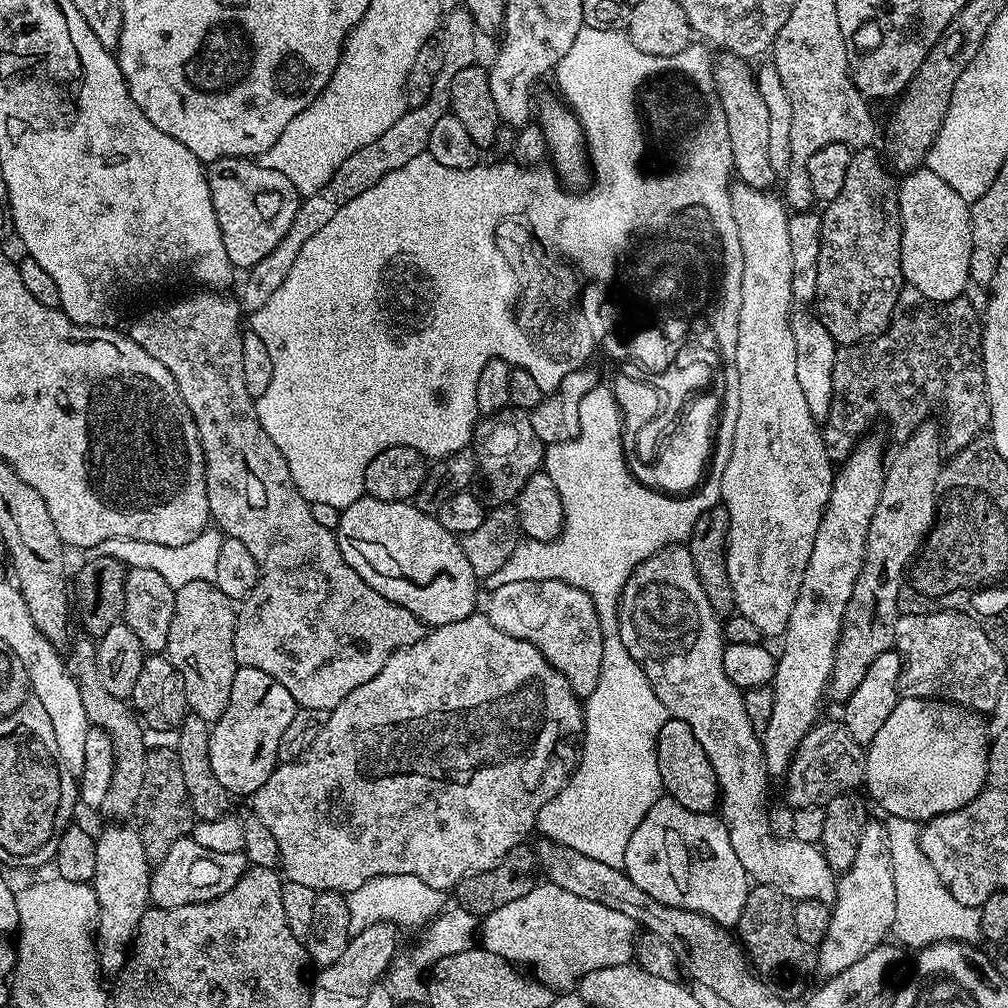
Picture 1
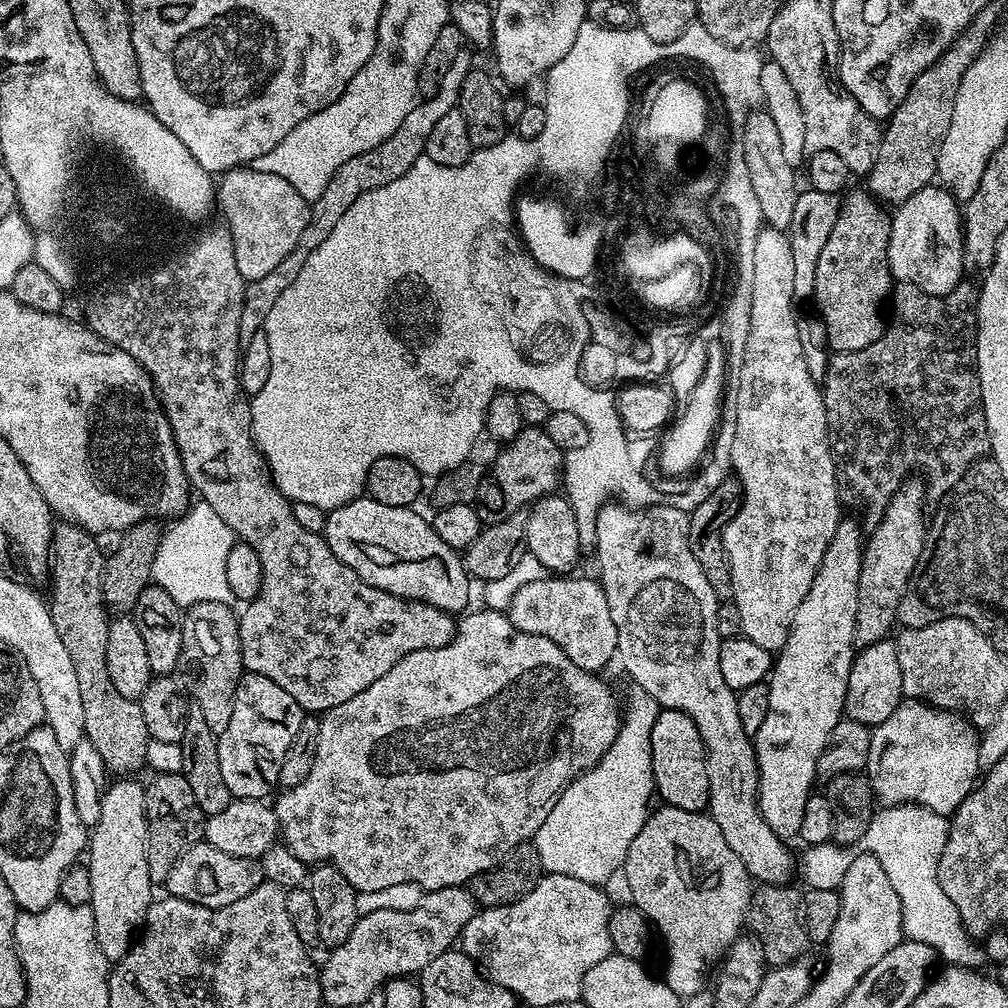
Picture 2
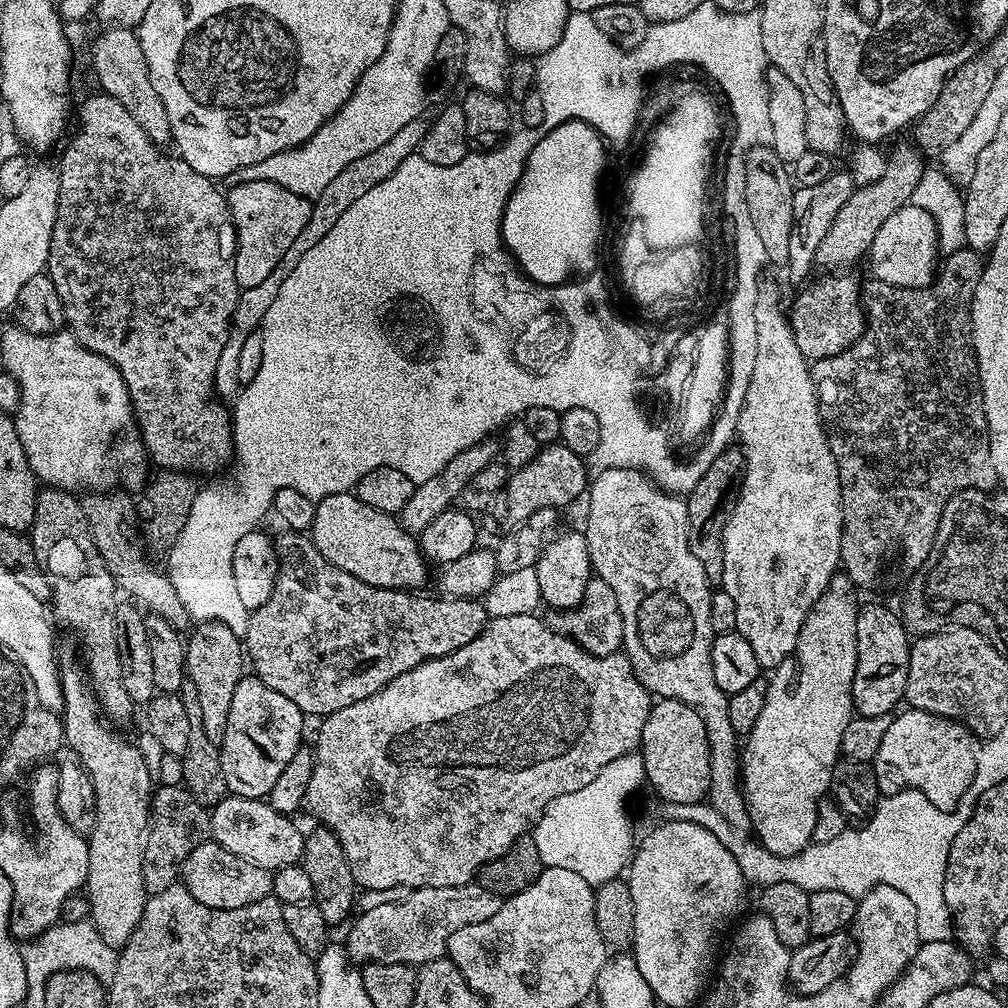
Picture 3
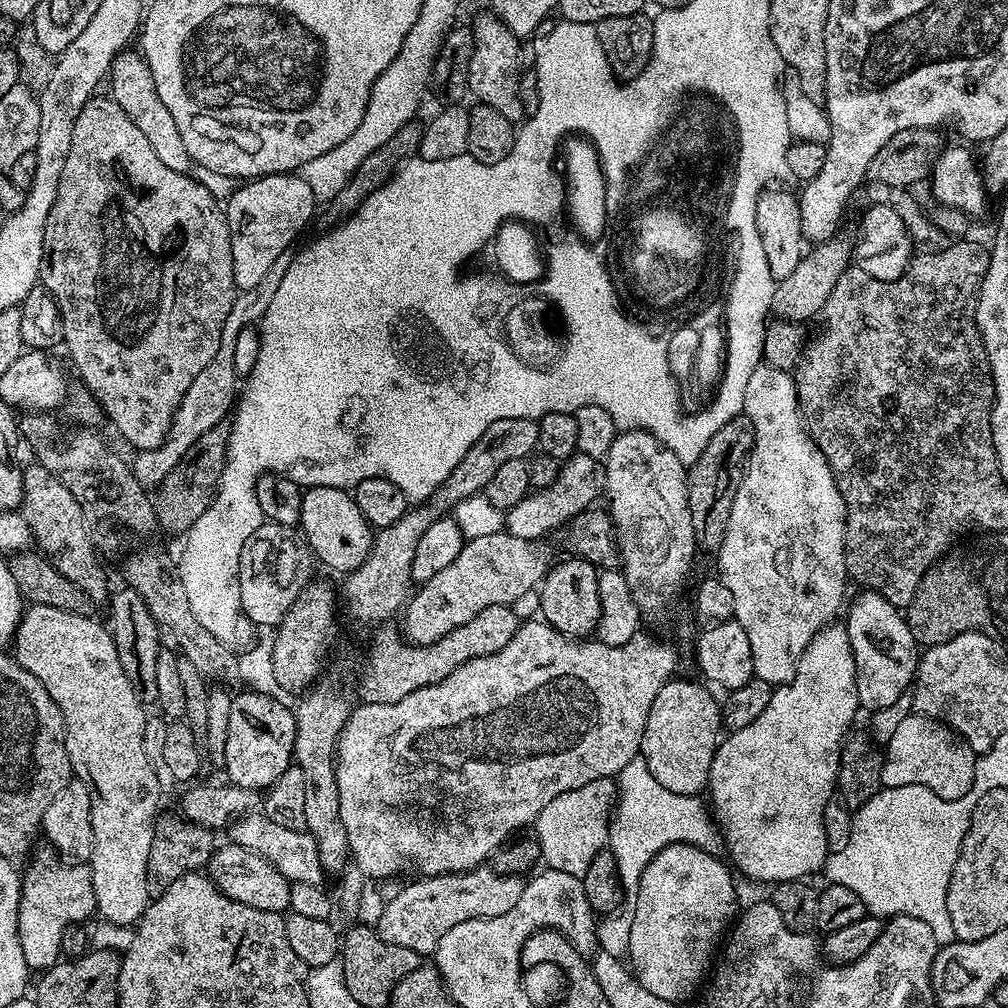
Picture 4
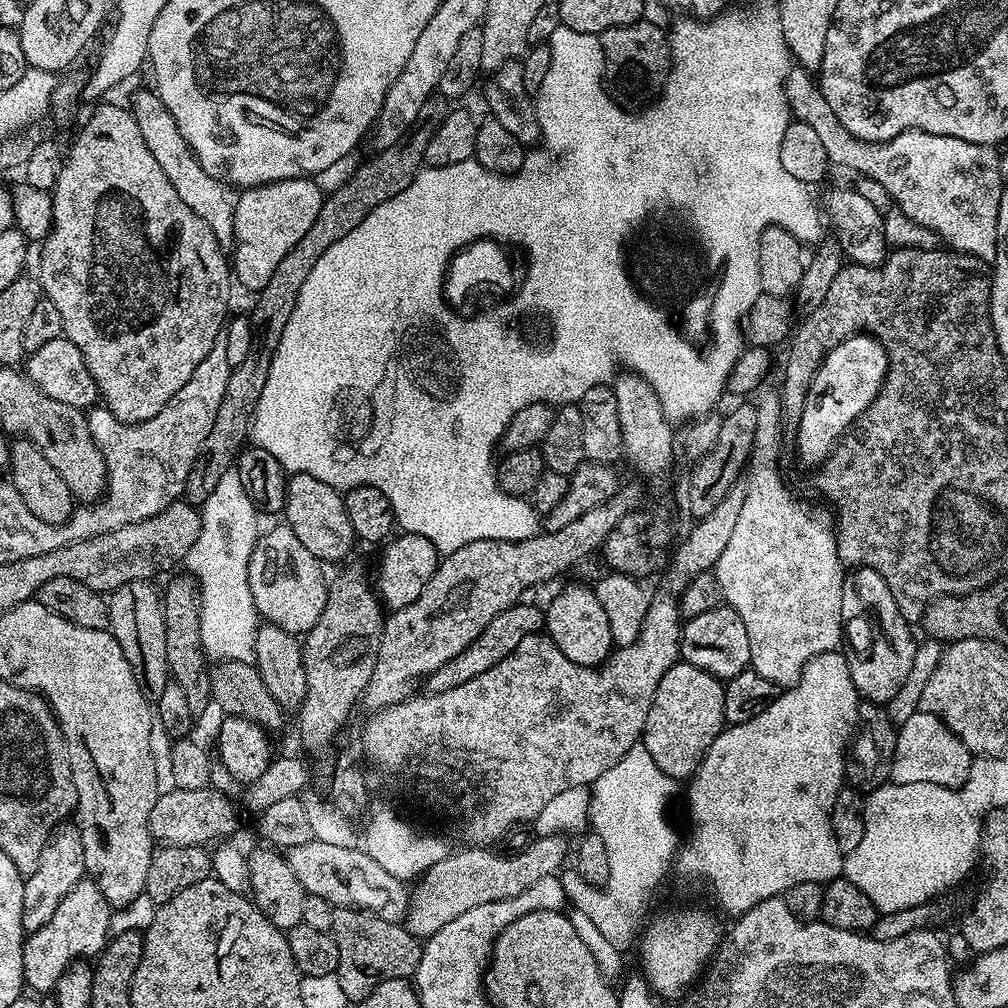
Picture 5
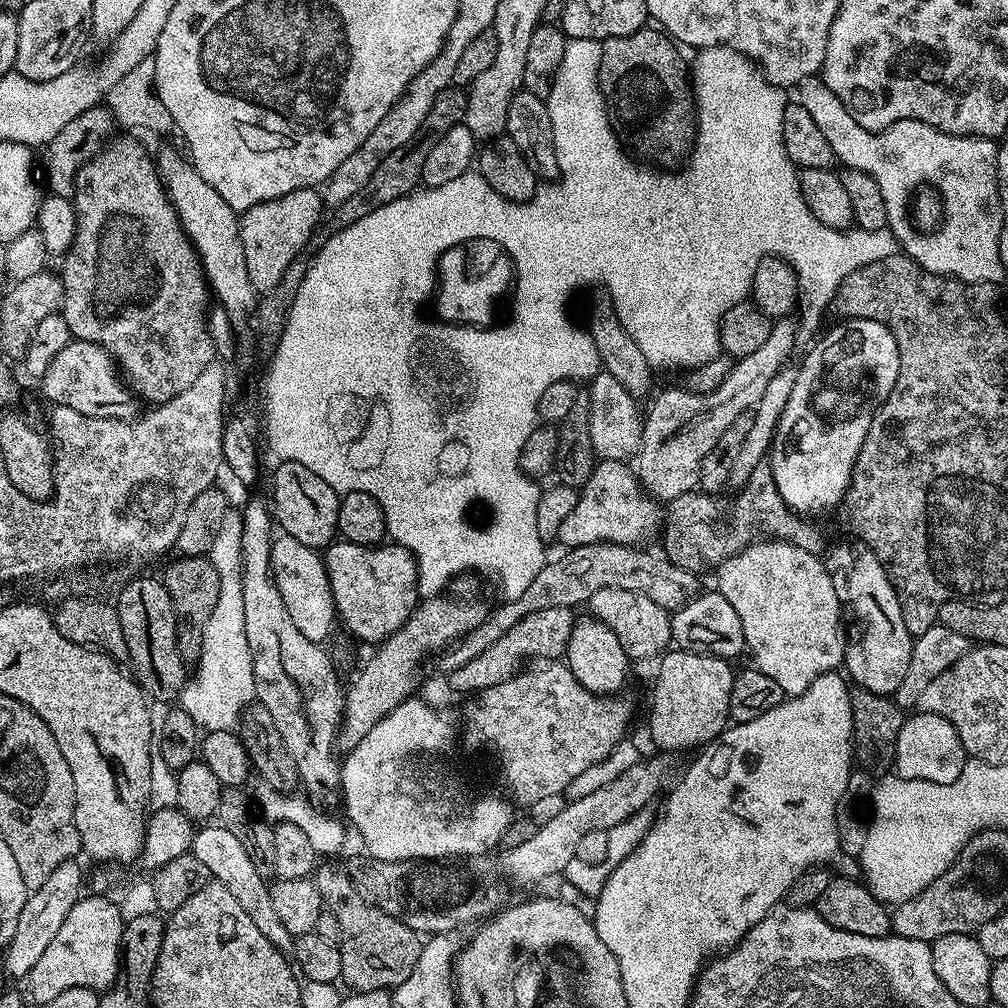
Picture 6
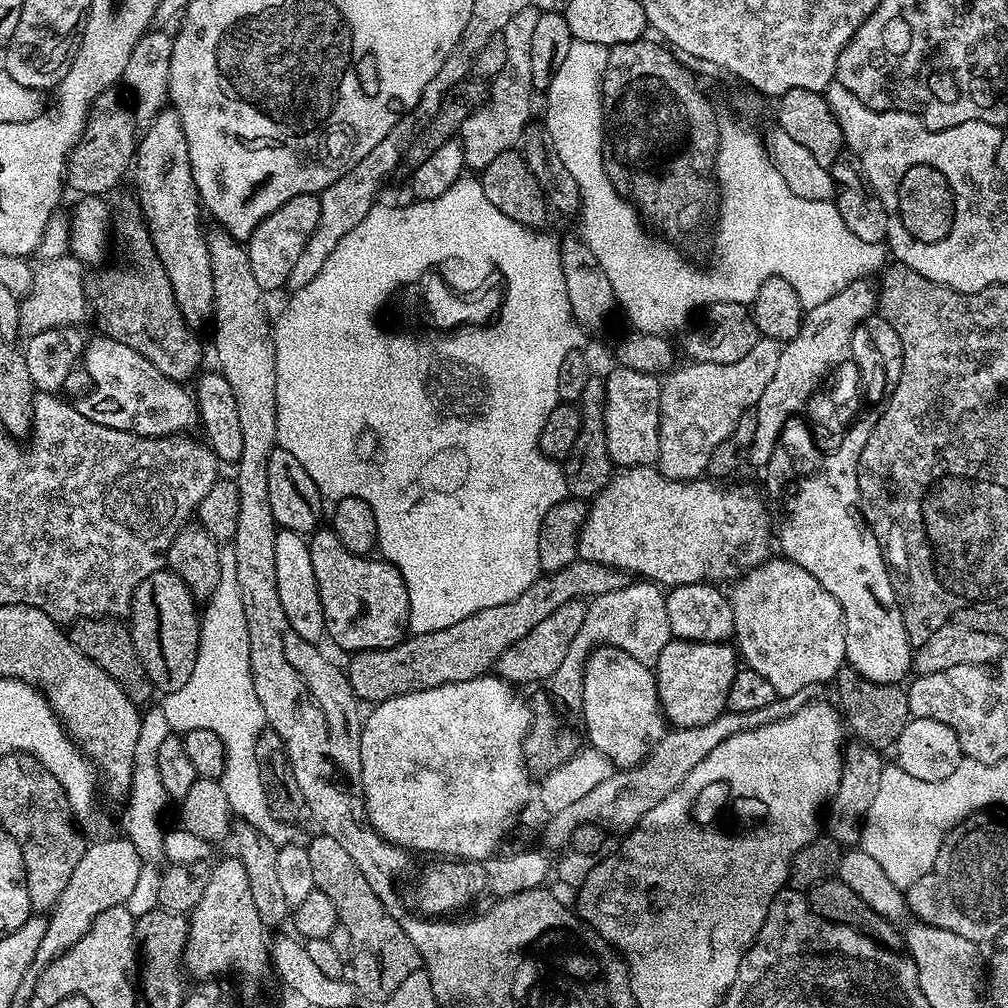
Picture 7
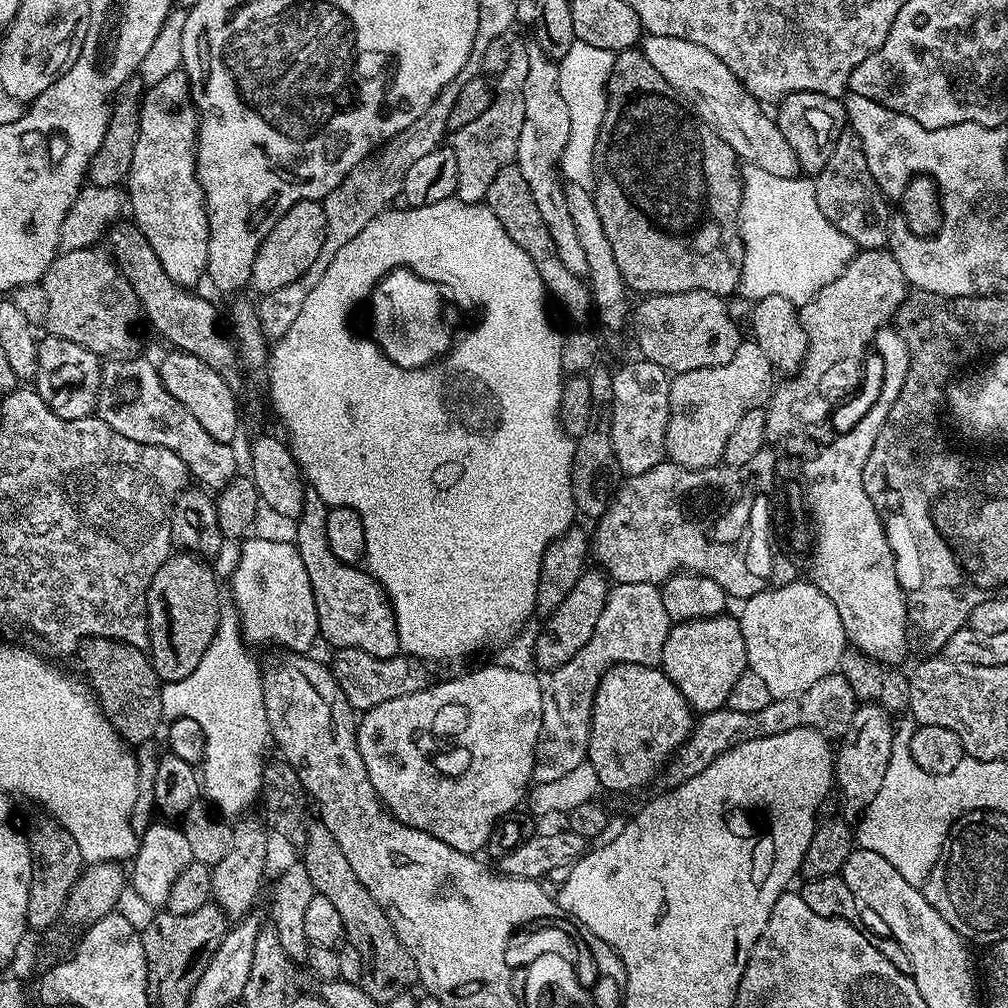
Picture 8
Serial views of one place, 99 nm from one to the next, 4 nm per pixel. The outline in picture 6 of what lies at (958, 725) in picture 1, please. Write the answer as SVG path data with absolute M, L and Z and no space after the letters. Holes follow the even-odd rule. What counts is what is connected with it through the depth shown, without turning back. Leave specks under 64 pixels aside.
M913 711L905 719L902 730L898 730L894 772L904 780L949 784L954 782L954 778L958 778L958 774L962 774L965 759L966 753L962 738L958 738L958 730L954 730L954 726L950 726L950 722L946 722L946 718L938 714Z

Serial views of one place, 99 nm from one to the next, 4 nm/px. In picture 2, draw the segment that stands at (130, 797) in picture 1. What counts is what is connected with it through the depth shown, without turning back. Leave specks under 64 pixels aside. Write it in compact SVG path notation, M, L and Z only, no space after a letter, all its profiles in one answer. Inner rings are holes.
M60 522L53 527L50 607L54 630L58 630L66 651L70 653L70 662L74 662L74 674L78 677L78 690L82 697L85 737L94 742L94 750L102 754L104 767L113 777L128 778L145 767L150 737L139 703L122 698L114 682L110 682L110 670L106 670L106 638L110 623L102 590L106 556L100 553L96 540L93 533L77 524Z

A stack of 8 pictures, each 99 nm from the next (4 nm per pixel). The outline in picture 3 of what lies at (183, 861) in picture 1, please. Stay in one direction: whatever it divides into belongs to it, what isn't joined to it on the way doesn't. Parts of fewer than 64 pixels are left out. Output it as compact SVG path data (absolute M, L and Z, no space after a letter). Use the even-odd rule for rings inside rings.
M214 842L199 844L186 858L182 869L182 883L202 906L210 906L218 910L234 910L238 906L250 906L250 902L258 902L272 895L272 872L262 866L254 866L254 862L246 862L246 858L238 858L238 854L230 854L222 846Z

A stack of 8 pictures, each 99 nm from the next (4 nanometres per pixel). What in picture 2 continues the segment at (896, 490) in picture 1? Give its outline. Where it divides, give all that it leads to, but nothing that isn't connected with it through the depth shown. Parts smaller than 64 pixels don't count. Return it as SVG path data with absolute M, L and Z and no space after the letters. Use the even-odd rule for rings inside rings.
M923 479L905 480L892 495L884 508L882 518L867 537L862 570L858 578L857 645L863 646L883 640L897 627L898 606L904 597L908 580L918 571L918 565L926 552L924 496L926 497L926 485Z

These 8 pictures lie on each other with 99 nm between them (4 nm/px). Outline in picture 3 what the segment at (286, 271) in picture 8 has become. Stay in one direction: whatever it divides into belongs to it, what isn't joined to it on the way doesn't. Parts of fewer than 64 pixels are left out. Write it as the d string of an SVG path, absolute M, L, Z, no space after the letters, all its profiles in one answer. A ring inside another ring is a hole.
M242 182L227 193L228 213L236 227L236 261L234 278L240 289L258 286L270 278L270 270L282 262L282 254L294 246L294 238L302 234L302 226L310 222L312 205L298 194L290 194L286 186L274 182Z

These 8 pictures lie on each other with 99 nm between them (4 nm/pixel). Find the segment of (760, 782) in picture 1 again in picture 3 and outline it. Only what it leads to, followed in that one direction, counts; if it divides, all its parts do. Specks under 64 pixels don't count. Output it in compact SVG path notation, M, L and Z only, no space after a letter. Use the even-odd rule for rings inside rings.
M601 467L599 471L600 473L597 476L595 473L591 477L588 485L586 493L586 501L588 500L588 528L585 527L583 533L584 537L588 539L593 573L602 582L606 582L606 586L610 586L610 590L614 590L614 598L618 598L618 610L622 610L622 618L624 619L622 651L634 666L636 677L648 687L648 691L652 693L653 697L682 702L694 709L702 718L702 722L708 731L708 745L710 746L710 786L708 787L707 799L714 806L714 810L718 810L718 814L722 814L722 818L726 818L726 822L730 822L730 826L734 826L734 830L738 830L741 834L747 833L751 829L752 823L748 817L748 807L744 801L744 790L740 783L742 744L736 735L734 726L730 726L730 714L728 713L729 693L723 692L718 686L718 682L714 682L714 666L712 665L714 633L710 626L710 598L712 597L713 589L708 583L708 575L702 570L702 562L698 562L698 558L694 558L694 554L690 554L687 503L679 495L661 490L651 476L641 472L638 468Z

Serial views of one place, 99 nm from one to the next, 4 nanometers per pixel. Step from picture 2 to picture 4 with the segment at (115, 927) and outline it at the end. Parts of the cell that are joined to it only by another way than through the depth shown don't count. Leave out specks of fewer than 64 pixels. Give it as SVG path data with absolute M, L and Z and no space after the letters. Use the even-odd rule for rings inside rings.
M33 604L25 607L24 615L21 616L20 624L14 633L14 645L16 644L14 657L17 663L22 665L30 674L34 674L34 678L38 678L42 682L42 686L46 686L50 698L54 698L54 702L62 710L64 733L66 734L66 754L70 758L70 766L75 779L81 780L90 790L92 829L94 830L94 846L92 847L90 867L92 869L92 881L94 882L96 911L107 923L132 926L143 916L150 903L148 895L148 859L150 858L152 830L158 819L156 807L162 801L162 795L159 790L157 775L149 759L146 758L145 747L143 746L143 730L146 721L146 713L144 714L145 705L138 698L134 686L130 686L130 678L126 678L126 670L122 670L122 662L118 658L118 646L114 646L114 638L111 631L105 625L103 628L94 617L95 615L92 614L83 616L82 614L74 614L70 610L57 610L55 606Z

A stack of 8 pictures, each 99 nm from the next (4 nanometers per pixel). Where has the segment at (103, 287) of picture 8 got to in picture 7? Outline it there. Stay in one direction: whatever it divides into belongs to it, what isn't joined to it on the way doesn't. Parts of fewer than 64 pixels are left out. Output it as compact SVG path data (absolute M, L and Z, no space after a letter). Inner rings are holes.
M71 254L62 258L45 260L35 269L36 277L32 283L32 288L27 296L20 300L20 336L27 338L34 334L42 334L42 330L51 328L66 328L69 326L83 325L83 320L90 316L90 301L86 291L85 265L72 257Z

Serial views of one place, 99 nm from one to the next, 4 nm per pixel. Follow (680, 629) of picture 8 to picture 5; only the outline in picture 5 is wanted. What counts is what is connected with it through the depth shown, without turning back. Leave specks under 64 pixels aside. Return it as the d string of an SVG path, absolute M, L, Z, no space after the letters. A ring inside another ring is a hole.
M677 662L674 666L670 666L670 670L666 670L666 674L662 674L662 682L658 682L658 690L654 690L654 702L650 706L650 714L646 718L646 726L644 727L642 742L646 746L646 750L650 754L650 758L654 758L654 762L658 762L658 770L665 772L671 780L684 782L696 773L698 766L702 762L702 758L706 754L706 750L710 750L710 746L714 742L714 738L718 738L718 734L723 732L725 727L724 684L717 676L711 676L711 674L706 670L698 670L698 666L690 666L683 662Z

